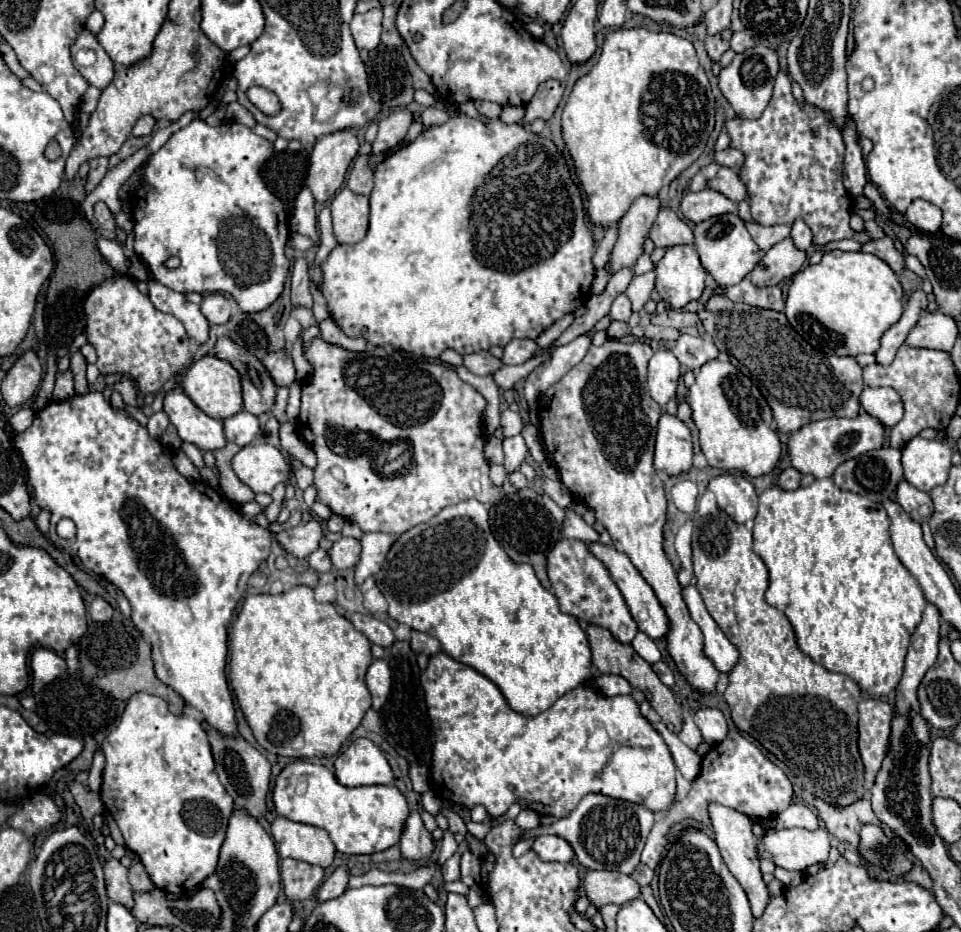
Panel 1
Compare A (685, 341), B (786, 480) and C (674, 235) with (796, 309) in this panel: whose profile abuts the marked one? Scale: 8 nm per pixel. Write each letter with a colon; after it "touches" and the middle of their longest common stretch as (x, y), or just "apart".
A: apart
B: apart
C: apart

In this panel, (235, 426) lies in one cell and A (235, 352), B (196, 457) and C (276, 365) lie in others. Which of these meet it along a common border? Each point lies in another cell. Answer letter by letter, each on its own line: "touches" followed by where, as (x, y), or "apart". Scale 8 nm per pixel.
A: touches (250, 412)
B: apart
C: apart

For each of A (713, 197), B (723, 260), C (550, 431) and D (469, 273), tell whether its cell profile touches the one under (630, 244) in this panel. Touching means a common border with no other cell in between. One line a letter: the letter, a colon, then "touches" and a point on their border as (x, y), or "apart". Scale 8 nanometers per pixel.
A: apart
B: apart
C: apart
D: touches (591, 283)

